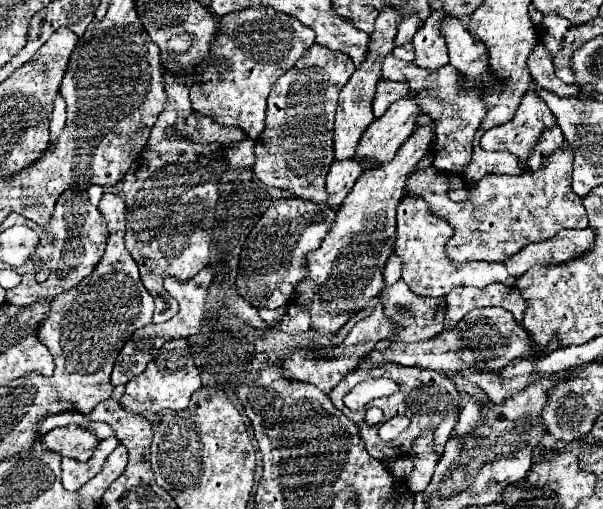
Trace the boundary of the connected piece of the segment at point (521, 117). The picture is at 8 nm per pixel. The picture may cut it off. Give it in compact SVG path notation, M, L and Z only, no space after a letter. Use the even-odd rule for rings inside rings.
M528 91L514 115L514 119L510 123L504 123L504 125L498 125L490 131L486 131L480 139L480 145L484 147L484 151L510 151L512 155L518 157L518 161L522 163L522 169L528 171L528 157L532 155L534 147L538 145L542 133L546 129L550 129L552 125L556 123L552 111L546 107L546 103L534 93L534 91Z

